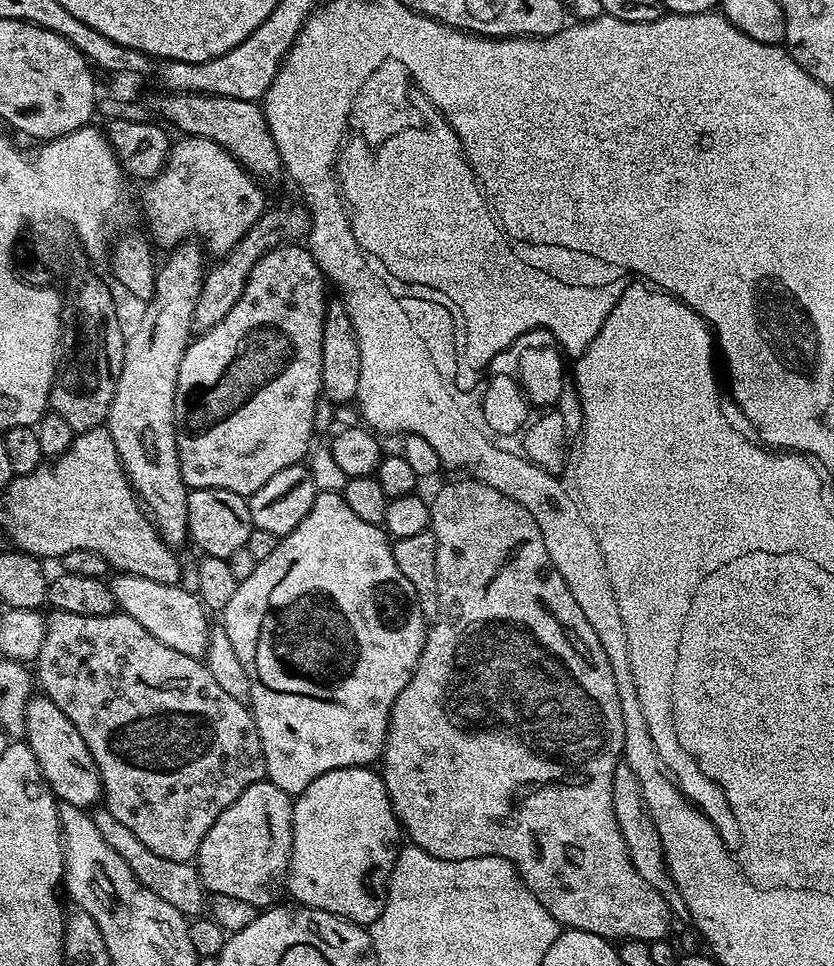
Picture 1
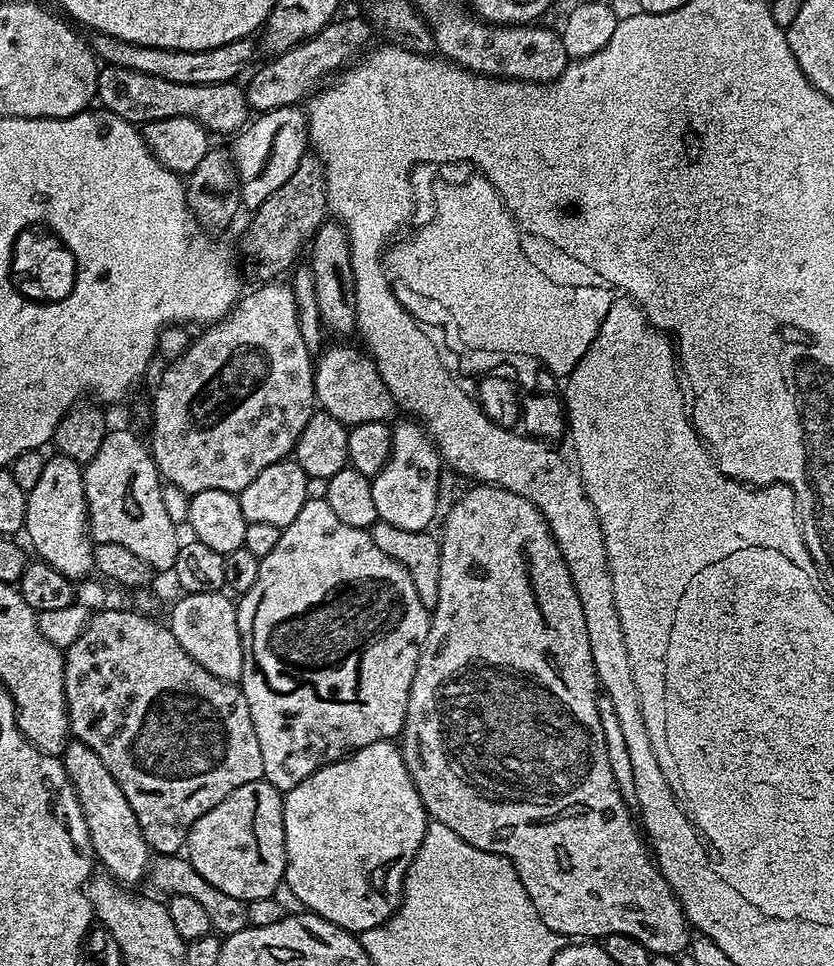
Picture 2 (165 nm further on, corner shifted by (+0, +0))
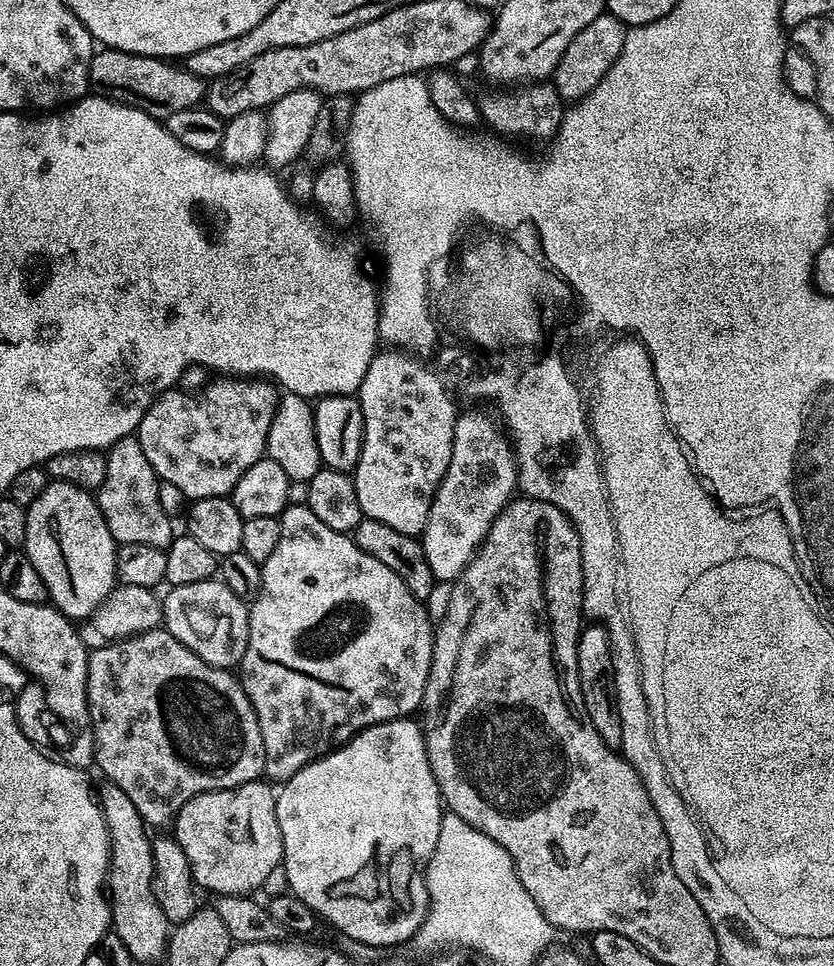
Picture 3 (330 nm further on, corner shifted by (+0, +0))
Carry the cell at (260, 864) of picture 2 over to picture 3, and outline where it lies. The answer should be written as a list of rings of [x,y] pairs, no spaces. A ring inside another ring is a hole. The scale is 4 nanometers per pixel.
[[[263,779],[251,780],[242,786],[203,792],[190,798],[176,815],[174,839],[190,862],[197,889],[205,888],[216,896],[256,894],[284,859],[273,785]]]

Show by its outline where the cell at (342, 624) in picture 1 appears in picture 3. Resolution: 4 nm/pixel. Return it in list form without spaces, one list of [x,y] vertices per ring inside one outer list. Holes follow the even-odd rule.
[[[289,504],[279,517],[282,538],[278,538],[278,546],[274,550],[274,554],[270,554],[270,558],[266,558],[266,562],[260,565],[262,586],[258,590],[256,599],[251,601],[248,610],[248,645],[246,654],[240,659],[238,665],[239,682],[254,706],[254,714],[258,718],[258,726],[262,730],[264,776],[272,782],[283,782],[290,779],[311,760],[316,760],[319,756],[326,756],[335,748],[341,748],[346,741],[351,740],[363,728],[411,717],[412,711],[415,708],[417,711],[424,702],[434,639],[434,620],[428,617],[428,612],[424,609],[427,608],[425,601],[414,598],[414,594],[410,594],[406,582],[402,582],[402,578],[398,578],[398,574],[394,574],[394,570],[390,570],[390,566],[378,562],[378,558],[366,554],[366,550],[359,548],[349,533],[330,530],[330,526],[326,526],[326,522],[321,522],[318,519],[318,514],[314,514],[307,504]]]

